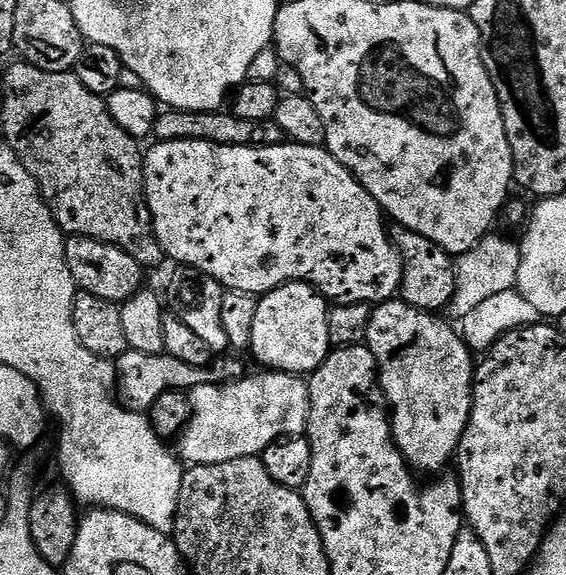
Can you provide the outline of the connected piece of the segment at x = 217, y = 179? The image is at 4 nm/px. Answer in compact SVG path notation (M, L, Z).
M161 141L152 144L152 149L146 150L143 159L143 191L147 194L147 206L151 212L151 222L155 228L155 234L157 239L161 243L164 254L168 258L171 257L180 266L188 269L196 269L201 271L205 275L209 275L213 279L217 279L224 290L236 289L242 293L254 293L256 295L262 295L265 293L271 293L277 287L287 285L291 281L306 281L307 284L312 285L318 293L323 294L327 298L328 302L338 303L340 305L345 304L367 304L382 303L384 301L390 301L400 292L403 283L403 260L399 254L399 248L392 242L389 232L388 222L385 220L385 214L383 208L381 208L377 202L373 199L373 195L369 195L369 191L365 191L365 187L361 187L361 183L355 178L346 167L338 161L335 156L328 151L326 147L309 147L308 145L296 145L294 143L284 143L282 145L218 145L217 143L209 143L208 141Z

